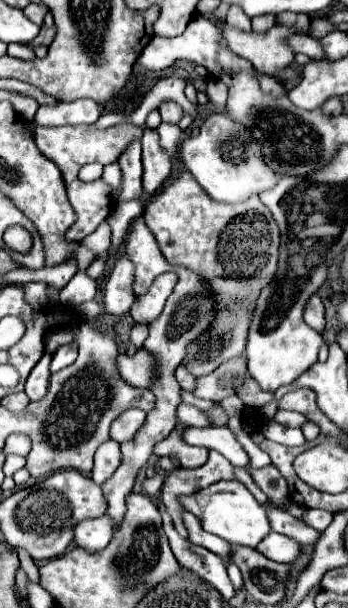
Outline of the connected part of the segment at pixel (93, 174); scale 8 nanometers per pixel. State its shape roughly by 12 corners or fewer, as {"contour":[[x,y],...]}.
{"contour":[[84,165],[79,171],[82,181],[95,181],[102,176],[104,166]]}

